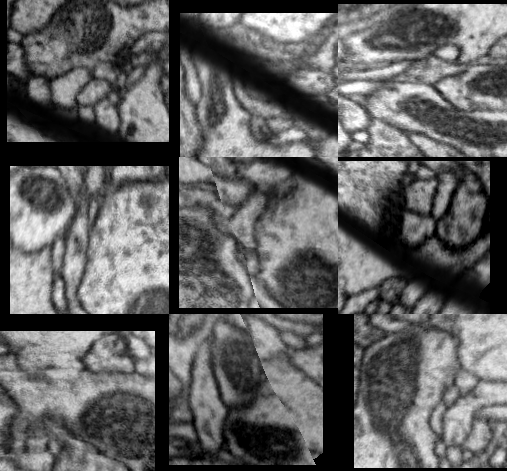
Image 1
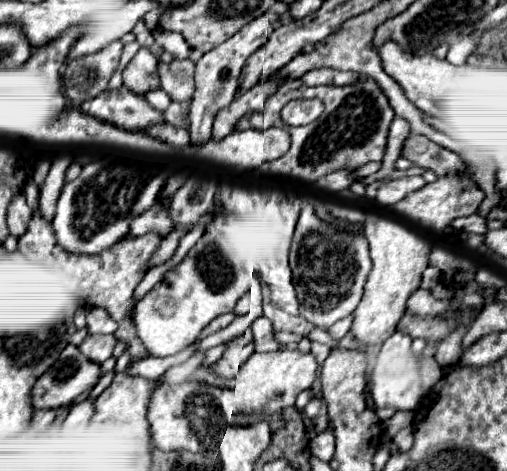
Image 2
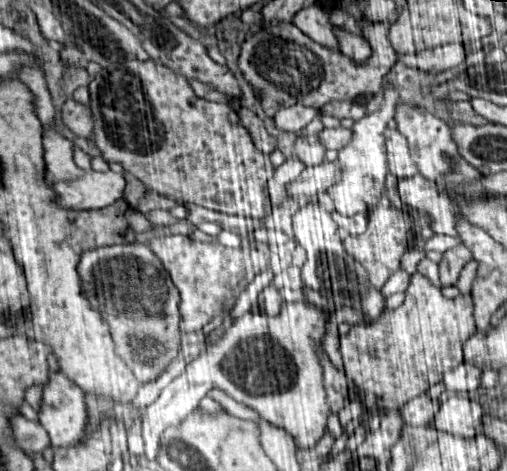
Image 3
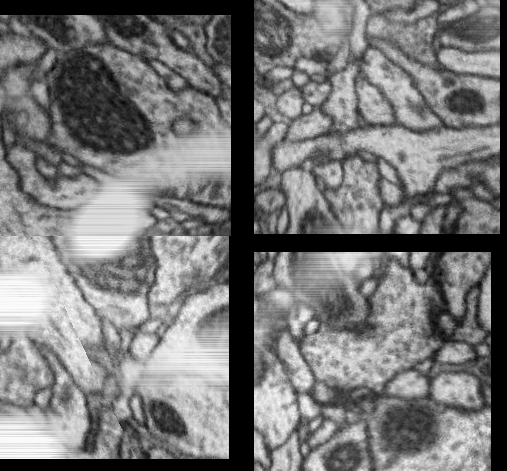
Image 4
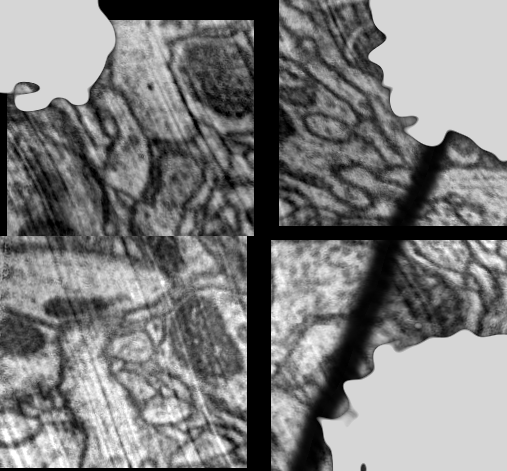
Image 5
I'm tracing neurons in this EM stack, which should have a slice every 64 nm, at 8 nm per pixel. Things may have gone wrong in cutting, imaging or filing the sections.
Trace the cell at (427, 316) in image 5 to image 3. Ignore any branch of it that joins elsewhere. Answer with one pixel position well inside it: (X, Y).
(329, 269)

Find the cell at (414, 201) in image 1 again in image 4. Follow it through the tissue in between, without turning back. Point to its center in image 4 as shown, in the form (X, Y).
(432, 227)

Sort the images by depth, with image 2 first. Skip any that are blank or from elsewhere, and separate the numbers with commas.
2, 5, 4, 3, 1

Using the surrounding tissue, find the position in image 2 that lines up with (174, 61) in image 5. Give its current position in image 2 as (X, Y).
(371, 257)

